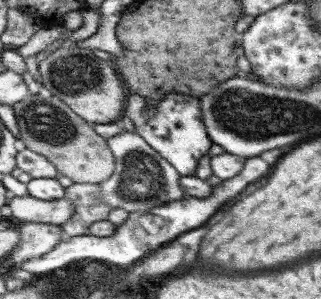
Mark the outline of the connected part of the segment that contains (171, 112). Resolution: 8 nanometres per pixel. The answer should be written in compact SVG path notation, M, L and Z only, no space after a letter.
M130 95L127 100L126 116L132 121L134 131L180 176L194 175L198 159L207 154L212 145L212 140L208 137L201 118L198 98L168 95L162 103L156 103L150 107L146 100Z

